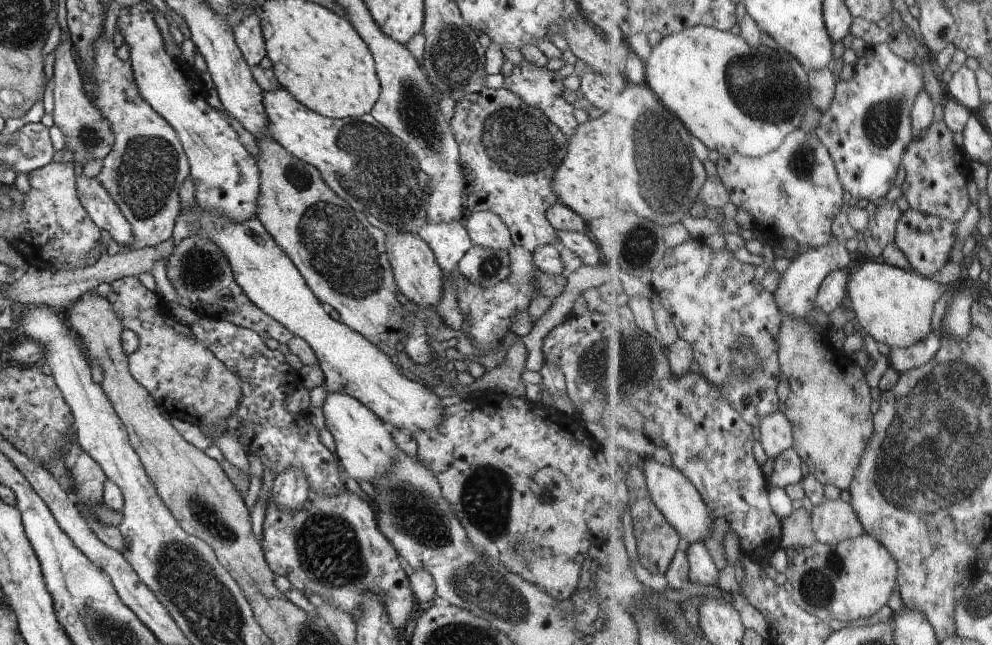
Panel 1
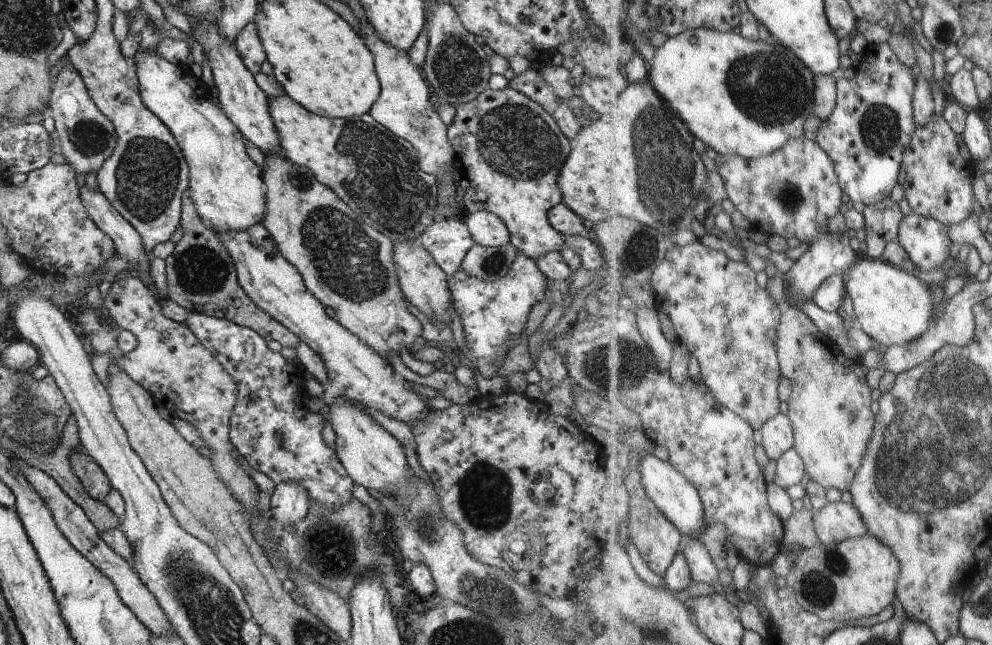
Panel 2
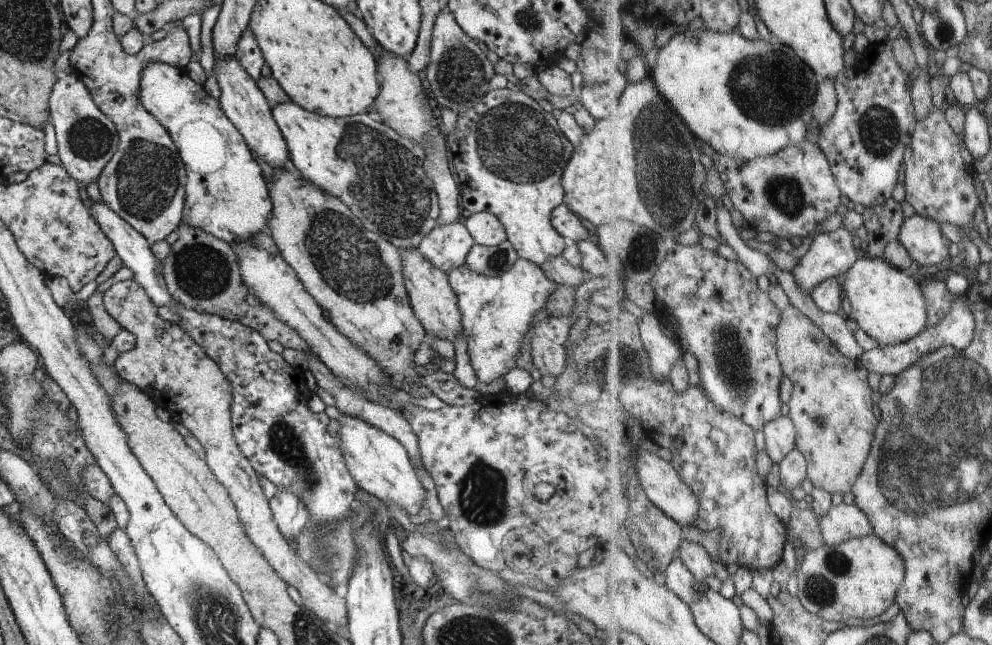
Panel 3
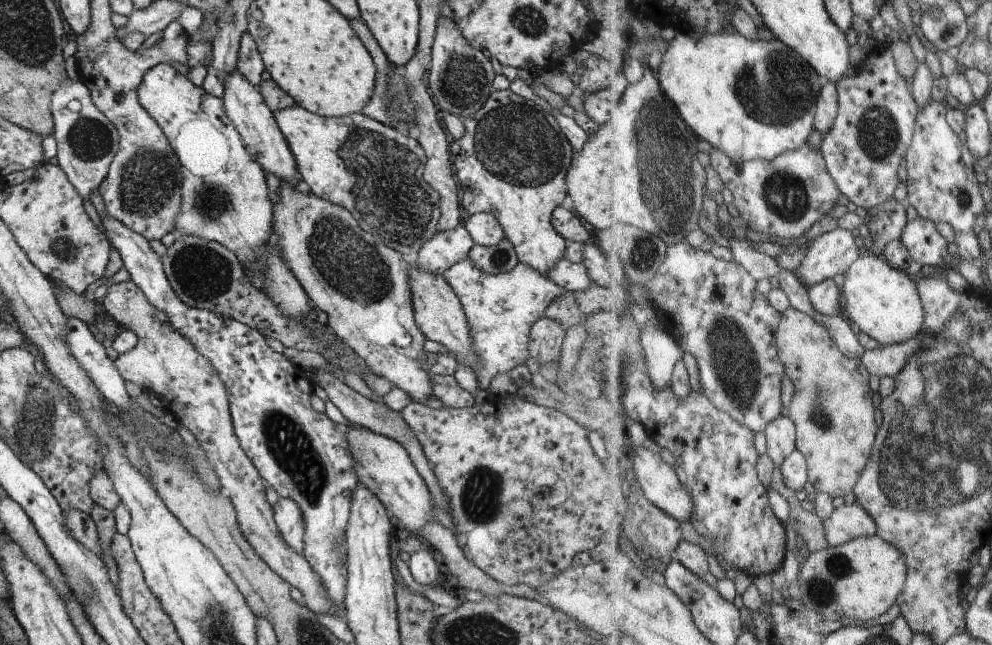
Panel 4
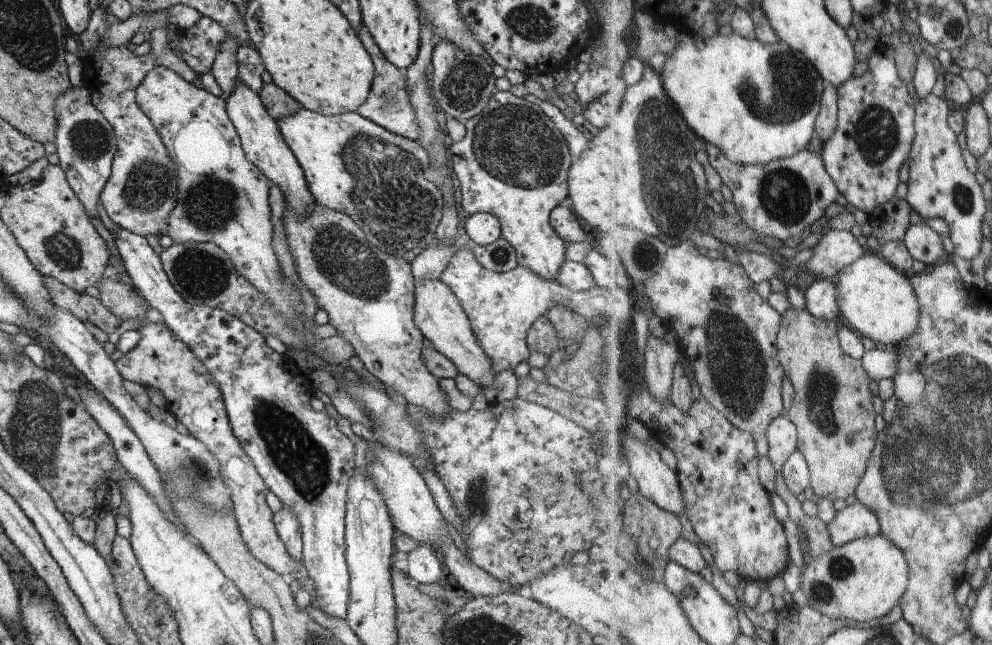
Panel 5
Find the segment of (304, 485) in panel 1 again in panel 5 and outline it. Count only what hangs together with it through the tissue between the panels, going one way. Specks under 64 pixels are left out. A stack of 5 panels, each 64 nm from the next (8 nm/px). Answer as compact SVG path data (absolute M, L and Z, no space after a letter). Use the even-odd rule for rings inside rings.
M282 506L282 508L273 514L273 521L277 530L280 540L283 540L288 554L296 560L296 562L302 561L302 532L300 531L300 524L298 524L298 518L294 516L294 512L290 512L288 506Z

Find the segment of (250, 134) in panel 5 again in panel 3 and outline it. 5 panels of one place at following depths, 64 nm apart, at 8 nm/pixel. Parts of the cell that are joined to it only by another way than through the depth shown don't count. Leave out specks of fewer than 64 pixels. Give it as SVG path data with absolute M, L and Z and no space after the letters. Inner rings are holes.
M214 52L214 56L213 74L216 76L221 91L220 106L228 120L240 131L248 148L254 152L255 156L262 158L272 168L286 168L287 165L290 165L288 149L278 125L274 122L271 106L268 104L264 92L258 88L257 82L252 79L252 76L240 66L236 55L222 58L222 60L218 58L216 52Z

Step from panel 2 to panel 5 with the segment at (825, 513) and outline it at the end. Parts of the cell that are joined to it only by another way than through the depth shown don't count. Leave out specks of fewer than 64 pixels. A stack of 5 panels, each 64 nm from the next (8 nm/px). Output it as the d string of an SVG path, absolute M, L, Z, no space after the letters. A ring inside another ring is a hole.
M857 502L838 512L830 532L834 544L842 546L867 536L882 535L882 520L866 504Z

